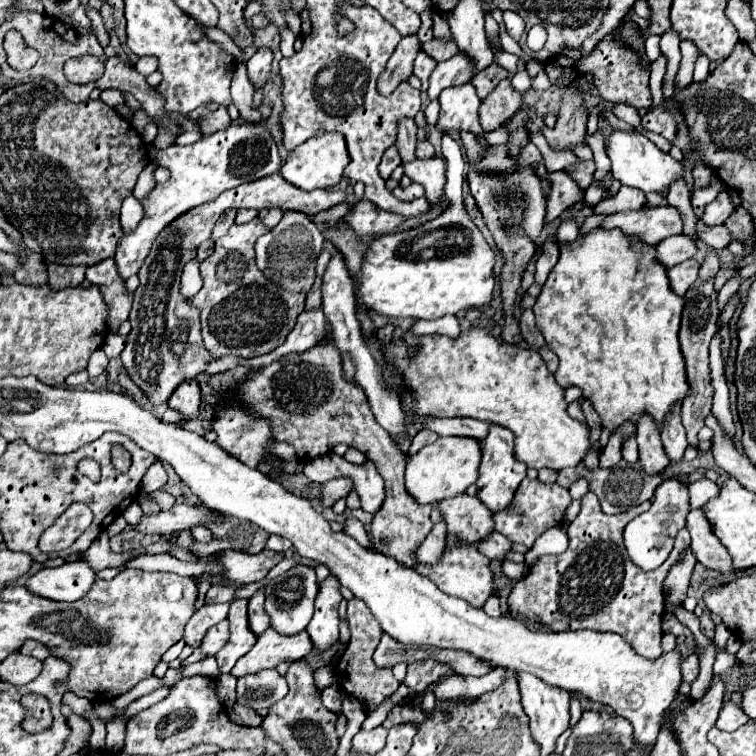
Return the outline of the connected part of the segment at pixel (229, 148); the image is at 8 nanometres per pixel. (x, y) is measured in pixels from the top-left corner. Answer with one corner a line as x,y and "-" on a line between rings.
232,122
228,128
214,132
212,136
200,138
198,142
190,146
178,146
172,144
164,150
156,148
154,144
148,144
150,158
164,168
170,168
172,176
168,182
158,184
150,196
142,202
144,206
144,218
140,220
138,228
130,236
122,236
118,250
116,250
116,266
122,280
130,278
132,274
138,274
140,266
144,264
144,258
150,252
152,240
158,236
158,232
170,224
176,216
188,212
190,208
214,200
220,192
228,188
236,188
244,182
260,180
268,174
274,174
282,168
278,148
270,132
260,122

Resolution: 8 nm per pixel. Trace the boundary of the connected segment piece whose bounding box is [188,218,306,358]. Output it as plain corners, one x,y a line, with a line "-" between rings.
260,218
248,224
234,224
224,238
216,240
212,256
202,262
204,286
188,302
200,310
204,348
212,356
262,356
286,340
298,314
304,310
306,296
280,290
254,264
254,242
264,232
268,228

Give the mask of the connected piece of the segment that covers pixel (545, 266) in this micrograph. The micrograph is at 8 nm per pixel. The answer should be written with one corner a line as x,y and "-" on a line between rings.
548,238
544,244
542,244
542,252
540,252
540,258
536,262
536,282
538,284
544,284
544,280
548,278
548,274
552,272
552,268
556,266
558,262
558,256
560,256
560,250
558,250
558,242
556,238

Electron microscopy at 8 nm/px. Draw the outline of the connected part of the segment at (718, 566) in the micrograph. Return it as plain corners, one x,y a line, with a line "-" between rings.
690,510
686,518
686,528
692,536
692,552
696,554
702,566
718,570
722,574
738,574
734,570
732,556
728,554
724,544
714,536
702,510

